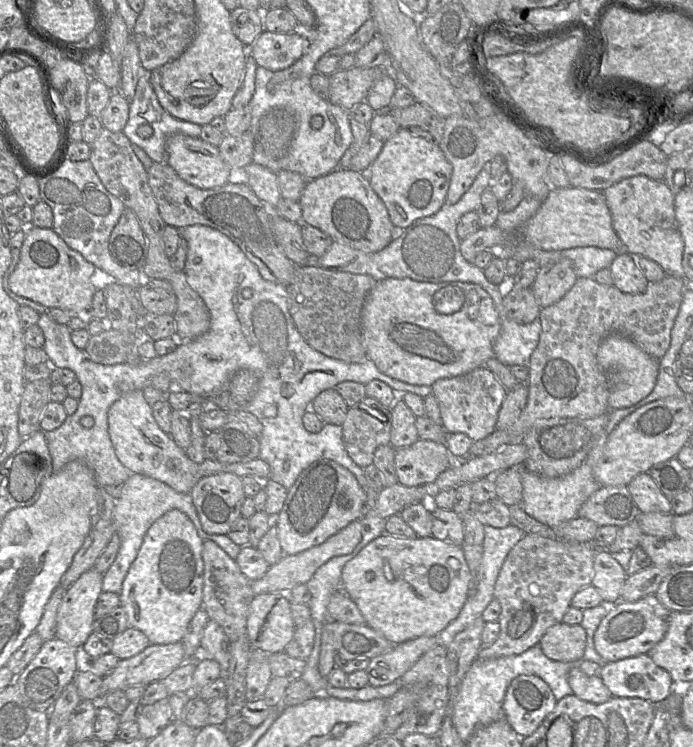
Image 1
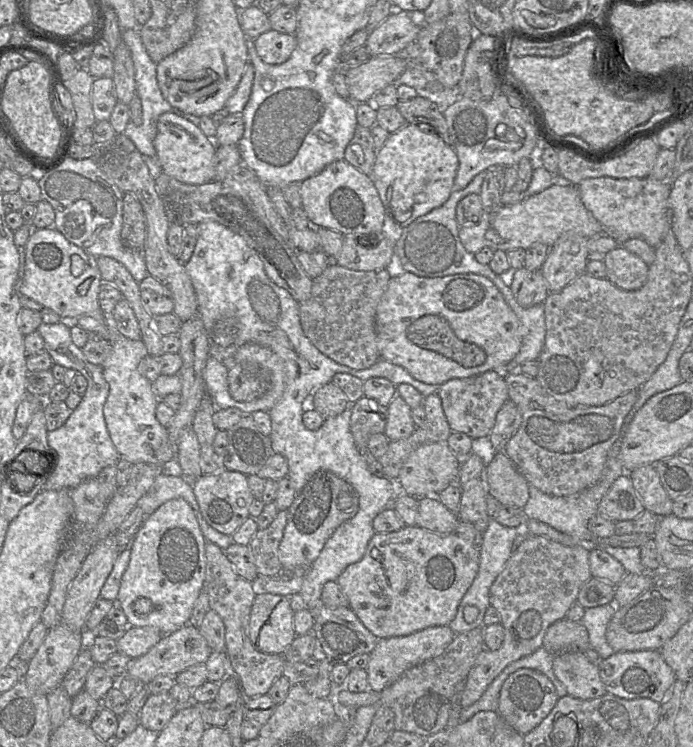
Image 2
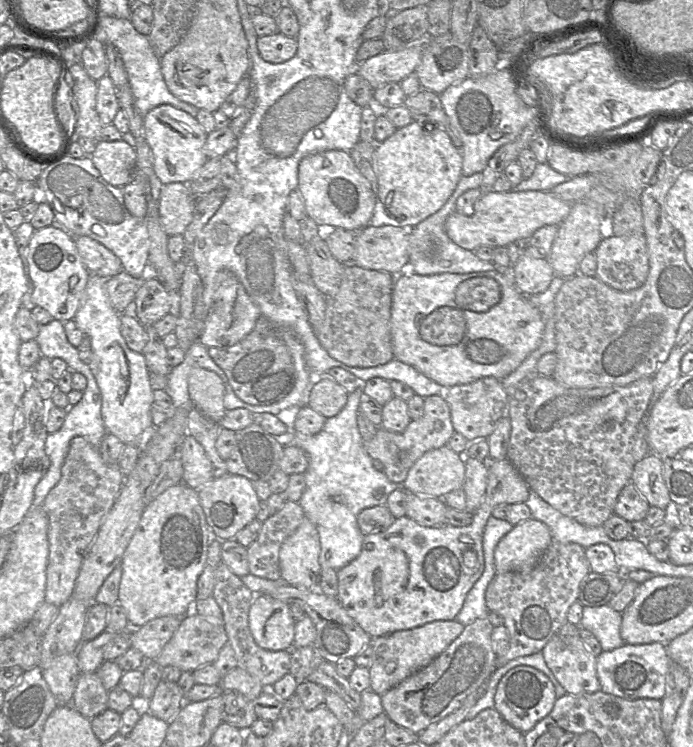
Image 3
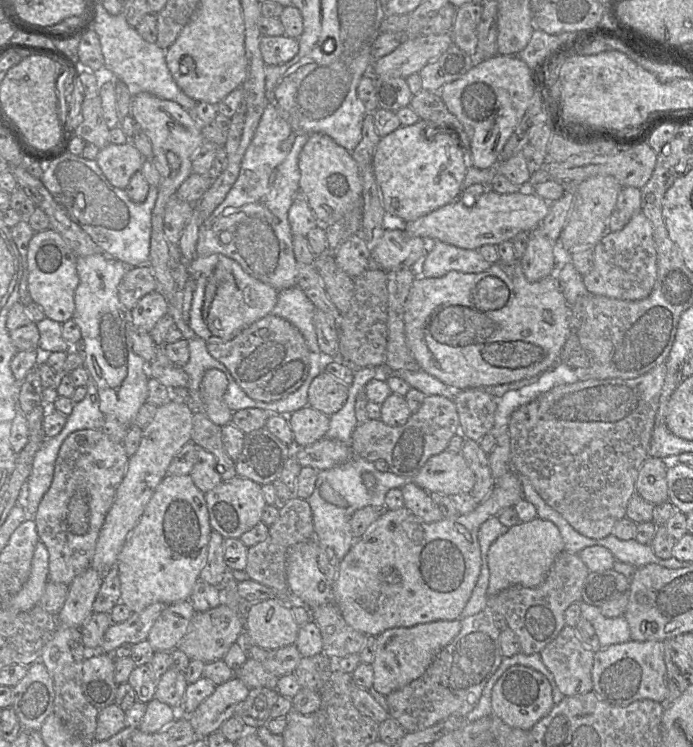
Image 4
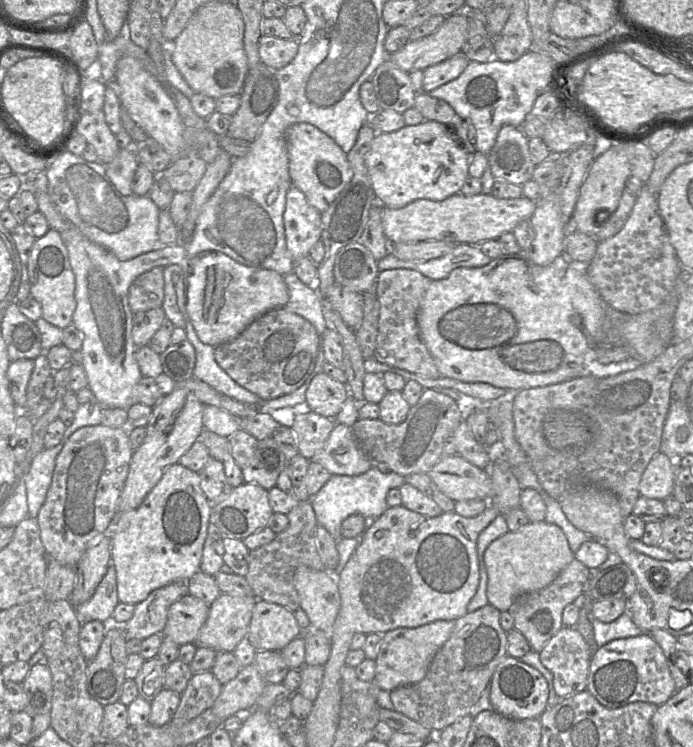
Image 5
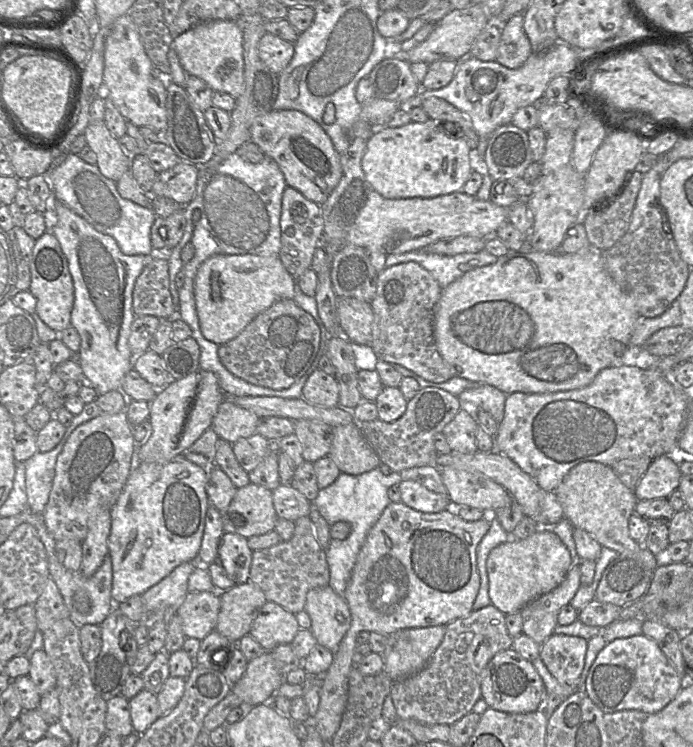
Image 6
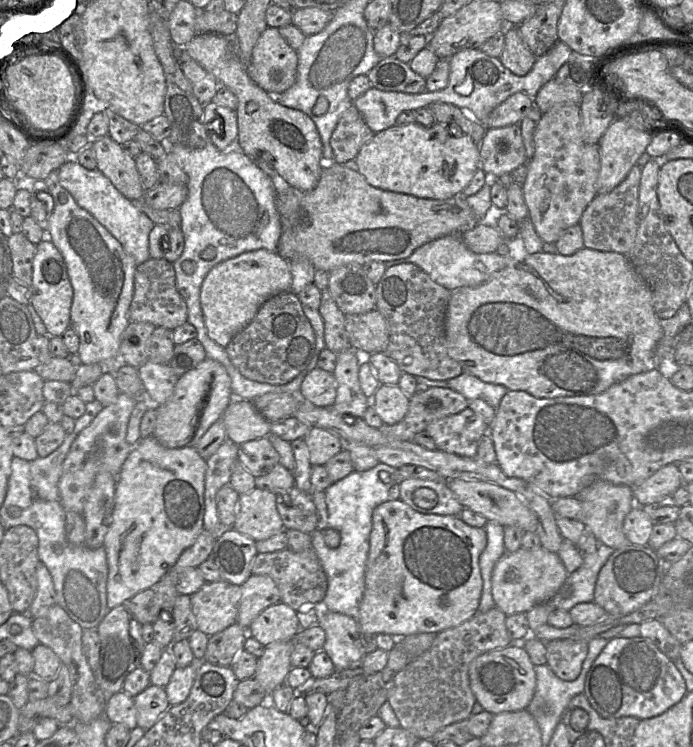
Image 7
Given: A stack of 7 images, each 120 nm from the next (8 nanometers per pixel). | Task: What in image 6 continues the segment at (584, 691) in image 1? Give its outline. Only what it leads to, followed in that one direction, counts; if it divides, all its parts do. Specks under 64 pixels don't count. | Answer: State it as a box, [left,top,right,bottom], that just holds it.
[540,634,588,688]

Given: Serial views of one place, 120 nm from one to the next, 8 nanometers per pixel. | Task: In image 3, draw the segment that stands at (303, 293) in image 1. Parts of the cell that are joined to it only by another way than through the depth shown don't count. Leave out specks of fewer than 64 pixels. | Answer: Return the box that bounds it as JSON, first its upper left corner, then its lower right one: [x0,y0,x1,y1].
[314,265,395,368]

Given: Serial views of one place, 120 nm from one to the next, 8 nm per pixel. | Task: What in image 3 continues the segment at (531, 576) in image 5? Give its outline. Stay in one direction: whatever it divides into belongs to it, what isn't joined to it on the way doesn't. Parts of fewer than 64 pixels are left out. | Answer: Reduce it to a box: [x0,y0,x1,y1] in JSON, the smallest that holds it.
[494,518,552,574]

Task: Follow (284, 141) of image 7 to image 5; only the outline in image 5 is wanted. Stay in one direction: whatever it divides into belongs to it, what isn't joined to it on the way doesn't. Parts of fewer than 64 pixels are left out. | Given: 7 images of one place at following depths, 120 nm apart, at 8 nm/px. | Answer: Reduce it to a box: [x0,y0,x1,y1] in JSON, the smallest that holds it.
[169,1,352,213]

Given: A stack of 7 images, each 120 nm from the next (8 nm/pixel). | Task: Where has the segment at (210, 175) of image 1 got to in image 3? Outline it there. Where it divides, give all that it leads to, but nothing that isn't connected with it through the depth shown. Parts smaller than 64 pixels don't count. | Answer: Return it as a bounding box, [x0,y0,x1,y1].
[143,105,207,185]

